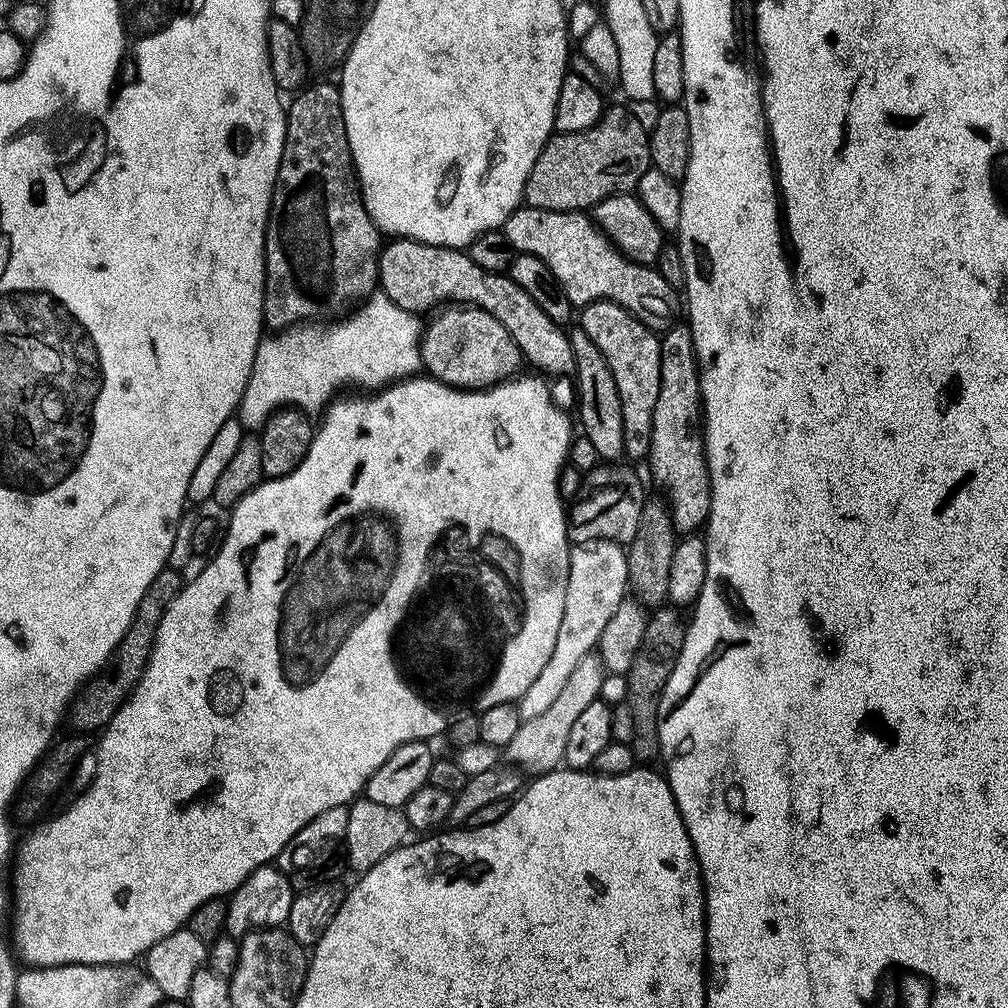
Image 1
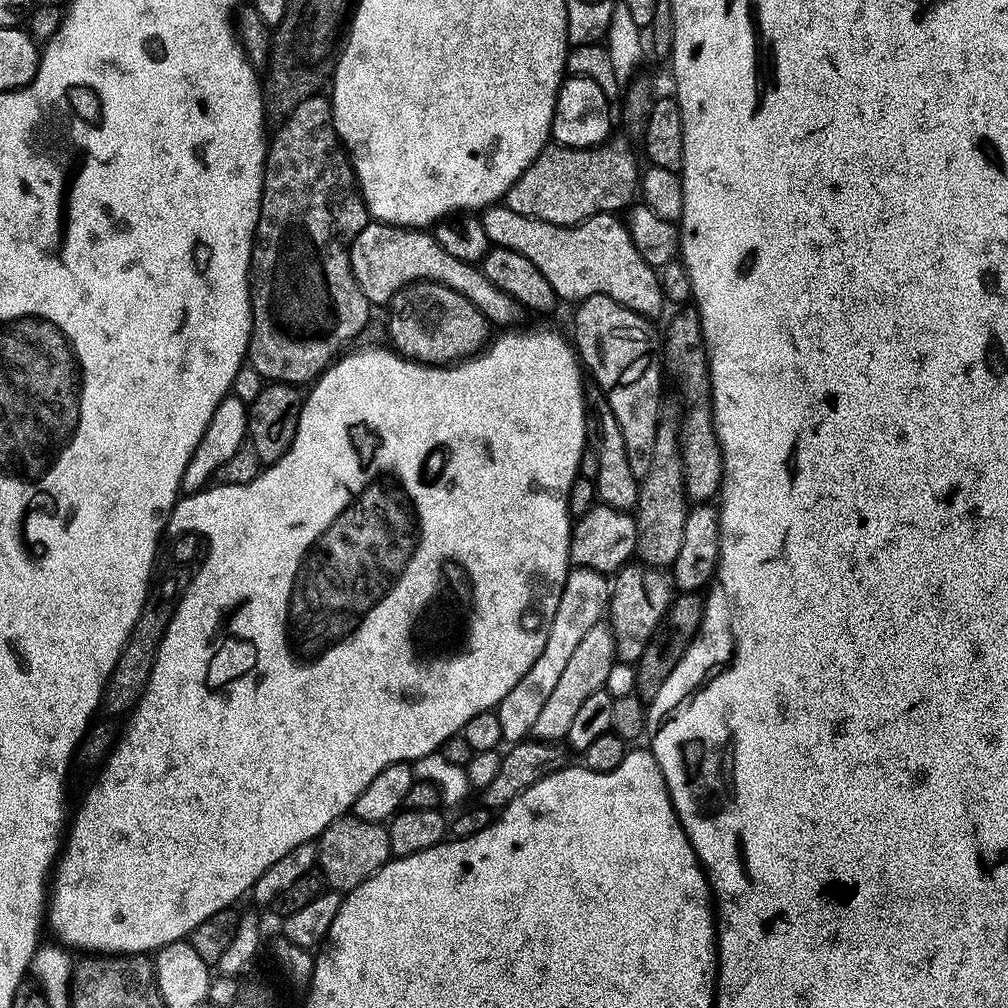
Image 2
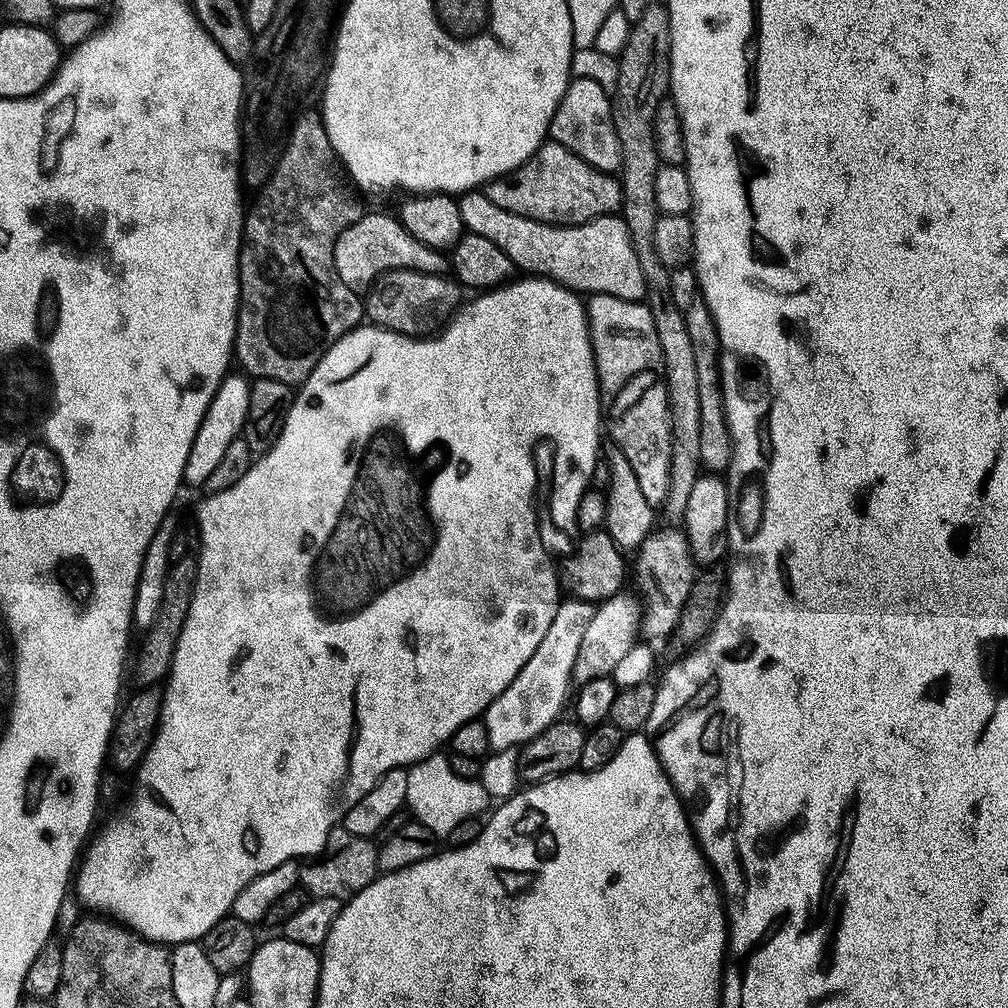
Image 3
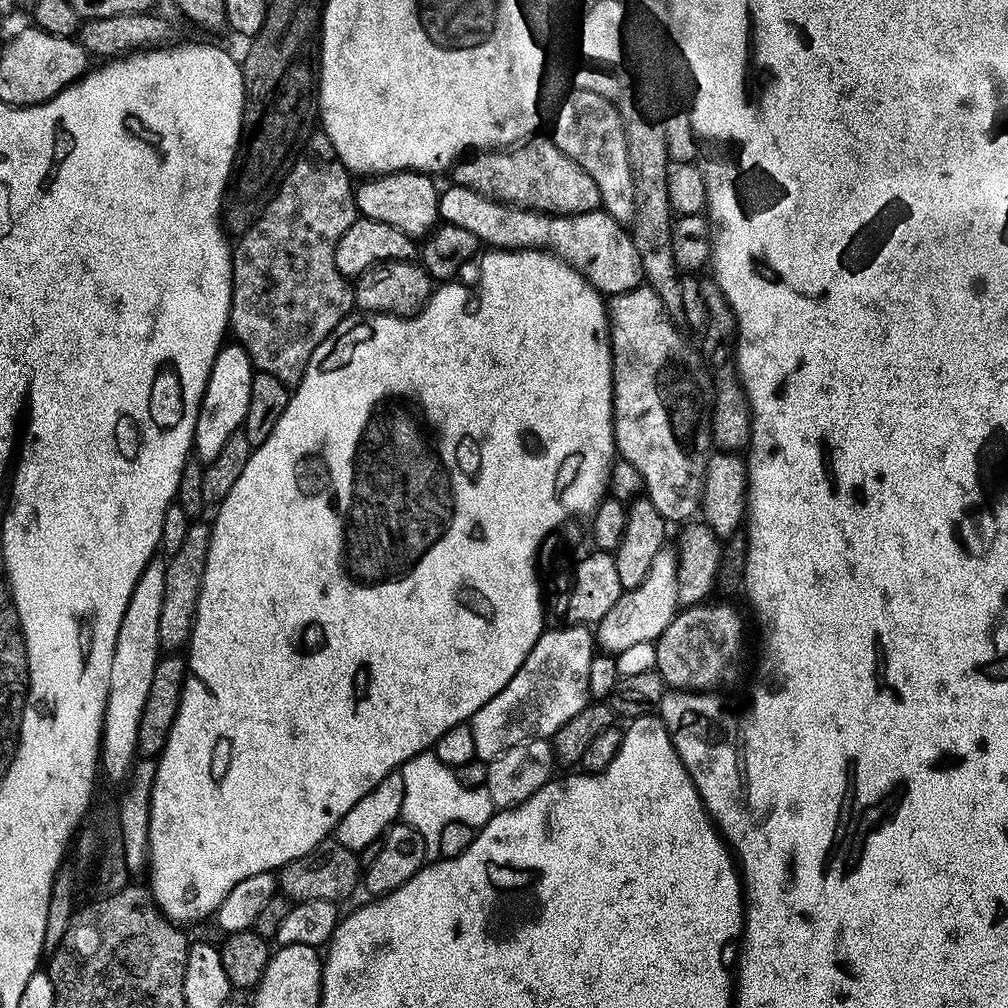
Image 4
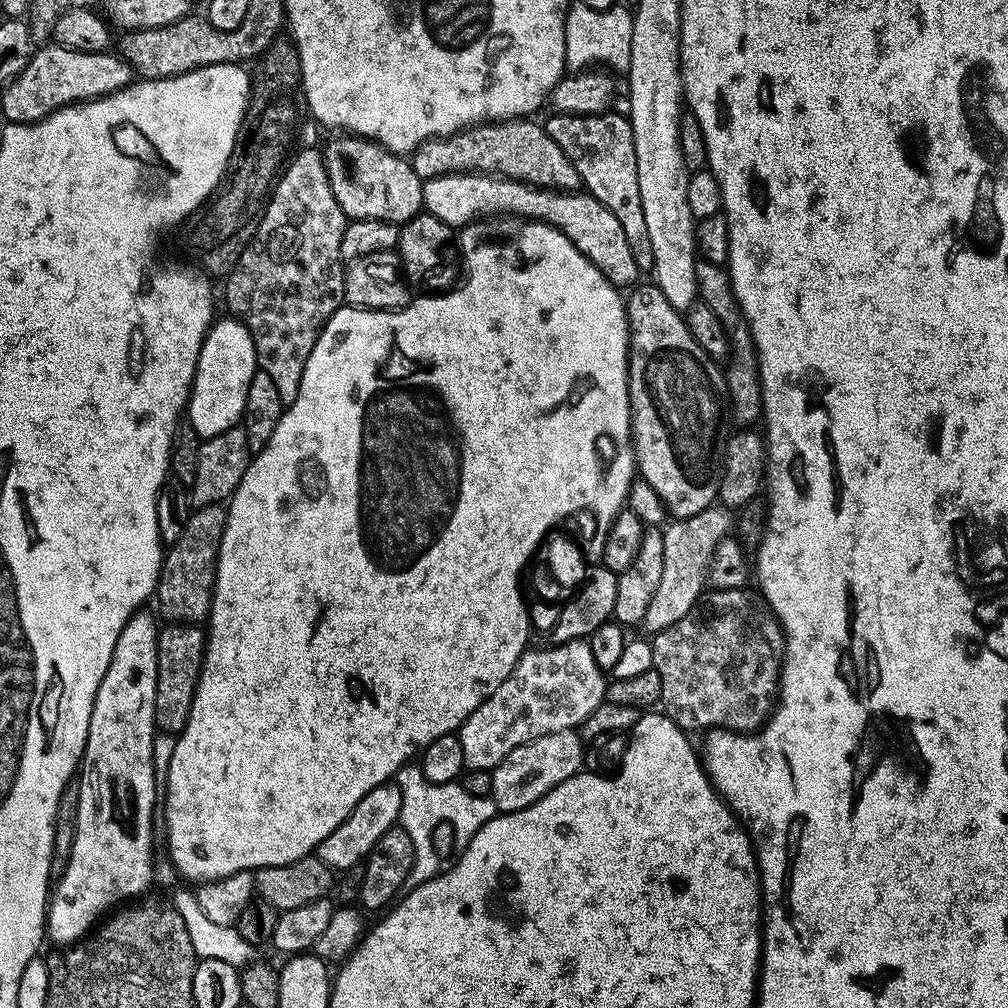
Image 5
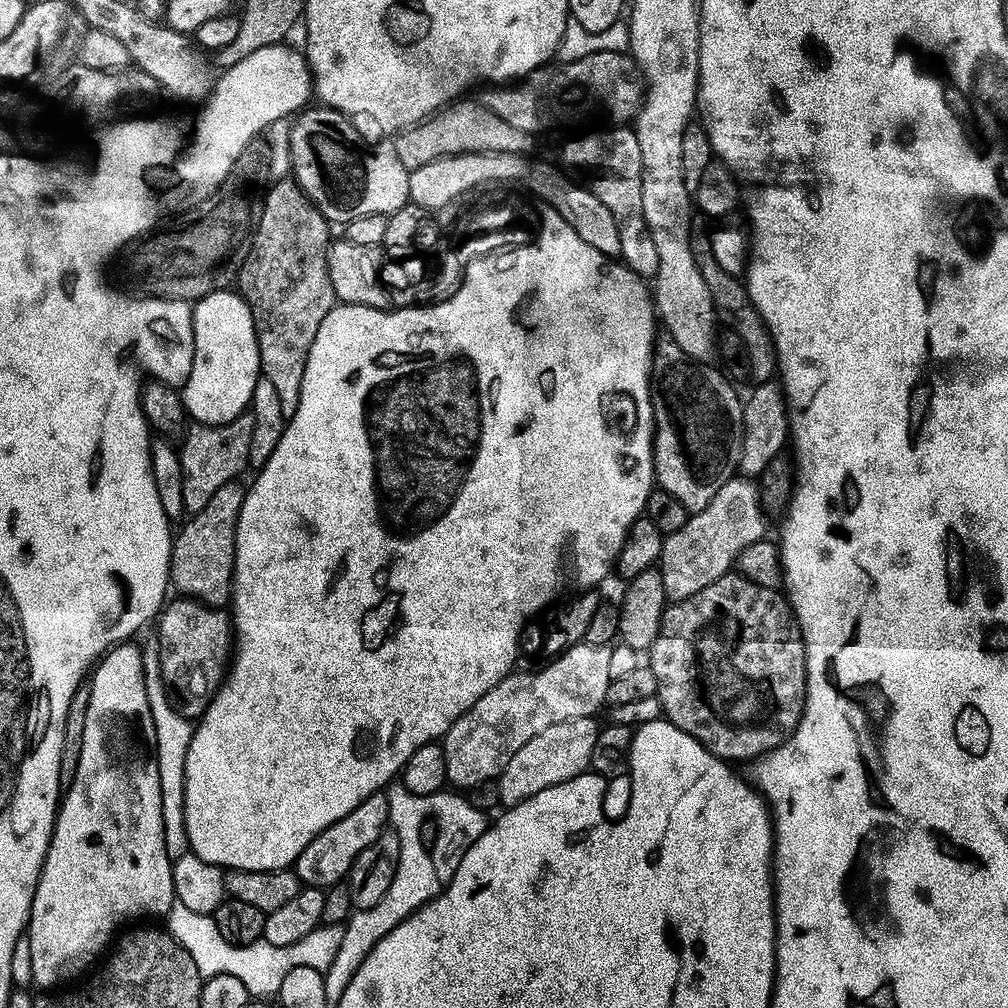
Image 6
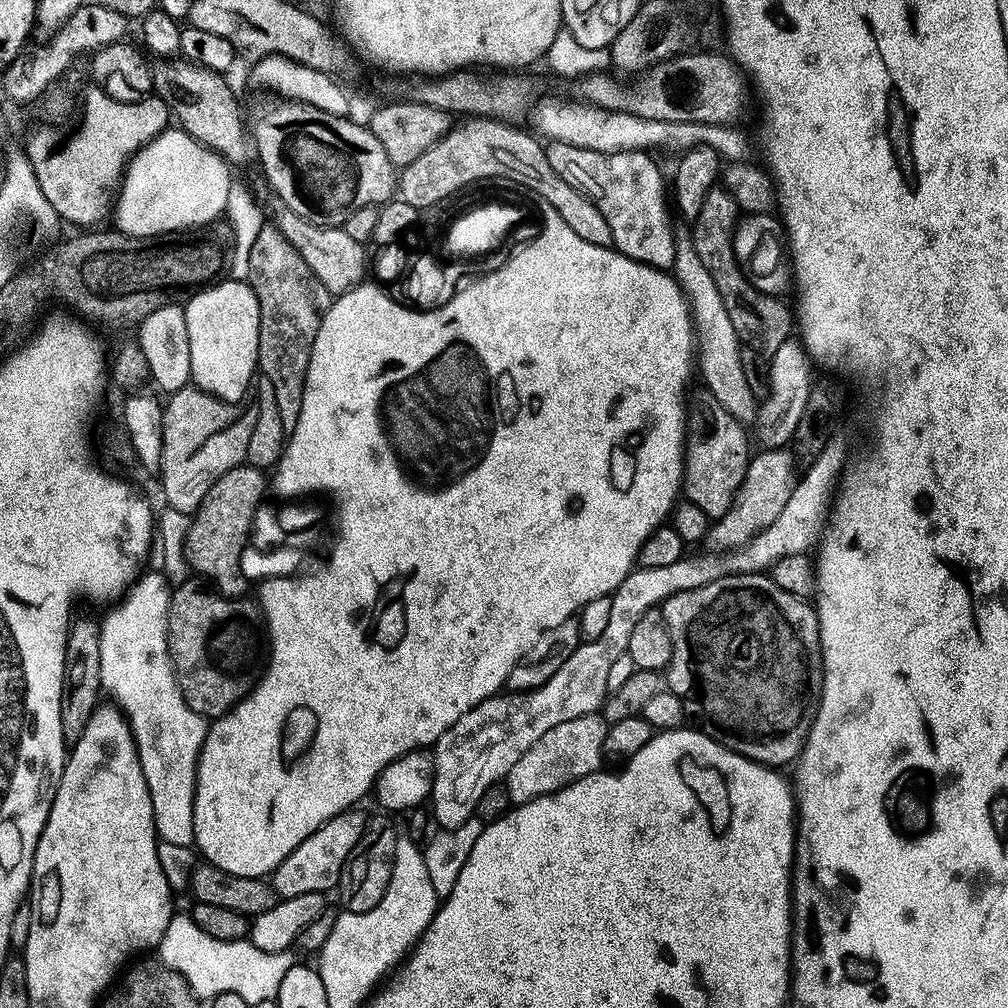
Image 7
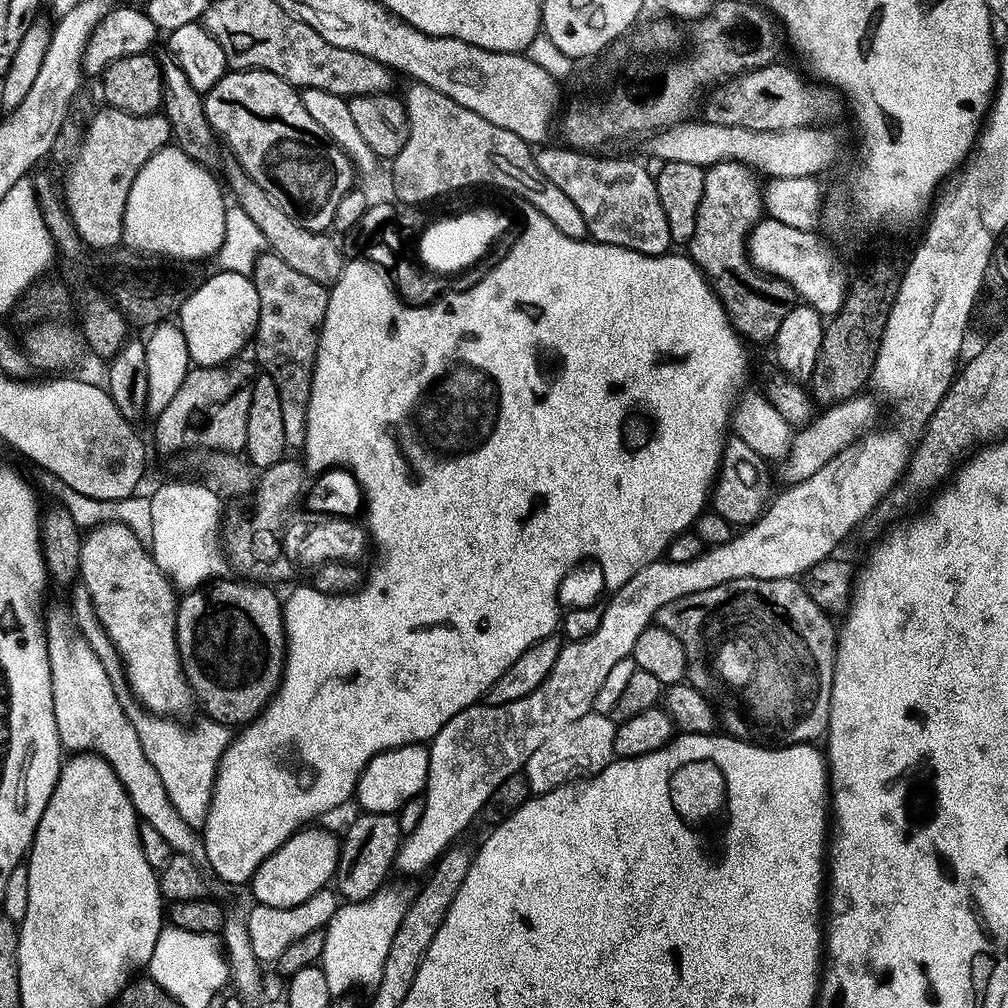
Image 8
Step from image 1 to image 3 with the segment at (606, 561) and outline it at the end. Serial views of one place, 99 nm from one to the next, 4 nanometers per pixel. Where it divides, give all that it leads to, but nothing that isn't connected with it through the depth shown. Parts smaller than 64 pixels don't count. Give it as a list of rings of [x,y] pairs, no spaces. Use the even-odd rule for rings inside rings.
[[[561,599],[554,614],[554,622],[550,630],[546,630],[542,642],[538,642],[538,650],[530,654],[530,662],[526,662],[526,666],[518,670],[514,682],[510,682],[510,686],[506,686],[506,690],[502,690],[502,694],[498,694],[498,698],[494,698],[494,702],[490,702],[484,712],[482,719],[486,726],[489,749],[497,752],[507,748],[519,749],[529,744],[538,734],[542,734],[546,726],[561,719],[563,712],[560,711],[563,710],[564,703],[569,703],[570,693],[574,688],[574,658],[578,658],[578,646],[593,611],[593,605],[587,600]]]

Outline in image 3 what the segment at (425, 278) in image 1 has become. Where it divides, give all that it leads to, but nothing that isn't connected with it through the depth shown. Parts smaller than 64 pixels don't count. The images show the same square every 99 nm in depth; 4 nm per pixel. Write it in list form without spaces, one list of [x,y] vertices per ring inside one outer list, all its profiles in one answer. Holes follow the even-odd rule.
[[[365,211],[364,215],[358,218],[358,222],[354,222],[354,226],[346,226],[346,230],[338,234],[338,242],[334,244],[334,270],[338,270],[338,278],[342,278],[342,282],[346,282],[350,290],[361,294],[367,293],[381,274],[392,272],[395,268],[440,274],[445,271],[444,266],[446,268],[446,256],[441,249],[426,246],[426,242],[418,242],[418,238],[414,238],[410,230],[400,225],[395,215],[387,216],[384,212]]]

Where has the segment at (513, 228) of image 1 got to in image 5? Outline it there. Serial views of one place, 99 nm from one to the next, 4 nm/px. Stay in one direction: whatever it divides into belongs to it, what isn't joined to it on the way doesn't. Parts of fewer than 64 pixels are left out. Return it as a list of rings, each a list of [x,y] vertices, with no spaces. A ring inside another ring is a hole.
[[[455,172],[424,181],[422,198],[425,213],[451,226],[468,224],[475,216],[525,216],[525,221],[554,226],[562,234],[566,234],[570,242],[574,242],[574,246],[588,261],[598,266],[598,270],[602,270],[602,274],[608,281],[617,286],[635,285],[641,275],[640,267],[634,262],[634,256],[630,254],[630,242],[626,242],[626,233],[618,223],[618,218],[614,218],[614,214],[610,214],[610,210],[606,210],[606,206],[602,206],[594,197],[589,196],[587,191],[557,192],[547,188],[536,188],[533,184],[524,184],[520,180],[508,180],[505,176]]]

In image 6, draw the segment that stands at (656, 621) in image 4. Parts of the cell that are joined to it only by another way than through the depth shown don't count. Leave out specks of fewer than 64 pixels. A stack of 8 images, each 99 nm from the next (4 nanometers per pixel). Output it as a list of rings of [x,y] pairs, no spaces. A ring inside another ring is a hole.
[[[733,478],[710,498],[710,506],[691,513],[681,528],[665,535],[658,571],[669,601],[685,600],[698,590],[706,590],[710,582],[733,571],[736,559],[754,542],[765,539],[766,513],[760,505],[759,487],[751,479]]]

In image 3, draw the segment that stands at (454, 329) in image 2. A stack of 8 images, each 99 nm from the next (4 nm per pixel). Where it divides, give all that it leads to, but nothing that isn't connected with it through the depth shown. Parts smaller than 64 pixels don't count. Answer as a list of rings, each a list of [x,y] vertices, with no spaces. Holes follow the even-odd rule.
[[[405,268],[384,272],[363,297],[365,317],[381,328],[401,332],[403,336],[419,337],[420,328],[426,327],[431,320],[443,321],[461,307],[461,289],[451,279],[444,278],[435,272],[415,272]]]

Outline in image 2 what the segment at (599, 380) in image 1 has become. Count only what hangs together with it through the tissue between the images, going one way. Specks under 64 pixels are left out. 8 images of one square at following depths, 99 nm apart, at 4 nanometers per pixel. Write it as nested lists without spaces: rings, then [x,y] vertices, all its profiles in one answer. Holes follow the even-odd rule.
[[[589,387],[586,392],[587,451],[596,459],[596,494],[601,504],[608,504],[612,508],[632,510],[636,507],[636,499],[640,493],[638,473],[630,466],[630,458],[626,454],[626,438],[622,438],[622,429],[618,427],[618,418],[614,418],[614,410],[610,410],[605,393],[599,387]]]

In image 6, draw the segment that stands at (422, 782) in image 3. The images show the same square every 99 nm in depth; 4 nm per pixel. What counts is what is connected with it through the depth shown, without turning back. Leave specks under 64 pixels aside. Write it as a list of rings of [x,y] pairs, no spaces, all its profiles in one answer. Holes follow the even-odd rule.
[[[395,780],[387,785],[384,793],[389,827],[398,834],[399,862],[382,901],[376,906],[353,911],[345,921],[342,945],[334,964],[323,975],[325,1002],[328,1006],[335,1006],[340,1001],[342,990],[346,990],[354,971],[358,970],[373,946],[394,926],[401,924],[410,914],[432,900],[440,892],[442,884],[453,880],[466,850],[482,836],[490,823],[485,811],[470,805],[465,795],[450,790],[418,795],[406,790],[403,781]],[[428,818],[437,822],[436,842],[431,850],[423,846],[420,837],[422,822]]]

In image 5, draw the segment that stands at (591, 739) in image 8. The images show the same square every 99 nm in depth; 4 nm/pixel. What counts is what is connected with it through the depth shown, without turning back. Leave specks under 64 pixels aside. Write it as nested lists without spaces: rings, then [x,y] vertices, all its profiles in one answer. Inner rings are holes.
[[[567,728],[542,738],[534,738],[506,754],[498,766],[491,769],[493,788],[490,797],[496,804],[497,813],[517,812],[528,808],[538,798],[542,798],[554,786],[566,782],[566,778],[576,775],[584,768],[586,744],[581,740],[579,731]]]

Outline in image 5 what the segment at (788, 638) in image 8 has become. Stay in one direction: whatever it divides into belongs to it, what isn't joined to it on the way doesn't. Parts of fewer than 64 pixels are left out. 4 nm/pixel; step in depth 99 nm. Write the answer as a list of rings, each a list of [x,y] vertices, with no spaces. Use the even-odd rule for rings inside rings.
[[[747,587],[705,591],[678,622],[651,637],[652,667],[662,678],[659,707],[679,728],[722,728],[728,734],[752,734],[763,728],[772,715],[780,695],[784,632],[759,591],[748,591]]]

